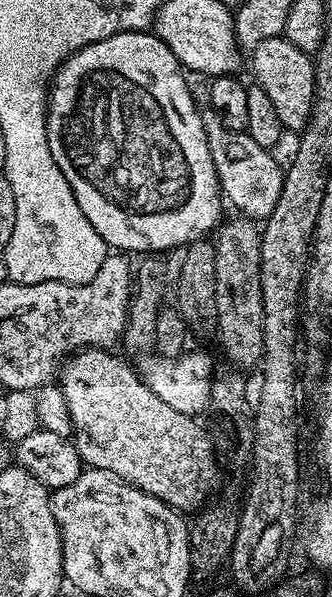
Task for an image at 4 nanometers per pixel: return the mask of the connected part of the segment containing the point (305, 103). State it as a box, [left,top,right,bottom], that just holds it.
[251,36,315,131]

